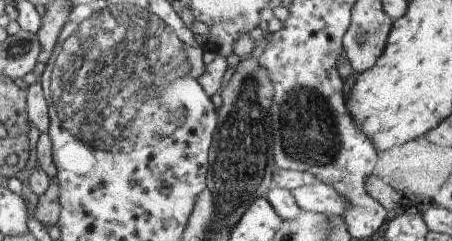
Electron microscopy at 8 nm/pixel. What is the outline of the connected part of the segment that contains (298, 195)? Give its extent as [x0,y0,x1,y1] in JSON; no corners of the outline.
[290,182,346,217]

